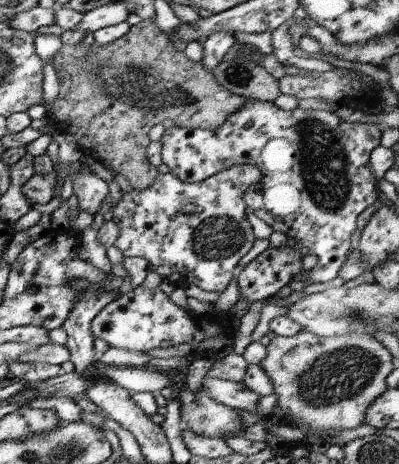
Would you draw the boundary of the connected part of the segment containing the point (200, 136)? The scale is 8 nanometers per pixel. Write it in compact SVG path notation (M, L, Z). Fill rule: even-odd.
M247 100L241 109L231 114L217 129L173 126L165 129L158 141L161 144L161 162L167 165L170 174L186 184L199 183L231 165L255 165L261 178L250 184L242 195L246 209L269 225L272 231L279 231L309 249L309 254L315 255L317 261L300 278L304 280L308 277L311 283L323 283L337 277L337 271L354 246L349 241L349 235L356 229L356 217L366 207L377 203L378 191L369 165L369 154L380 145L380 135L380 129L371 122L354 125L328 110L304 110L296 106L285 111L277 108L273 102Z

